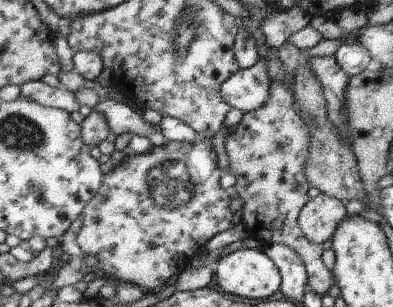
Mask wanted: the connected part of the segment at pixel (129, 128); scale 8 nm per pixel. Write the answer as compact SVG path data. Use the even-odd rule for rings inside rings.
M101 98L92 110L105 118L109 131L116 136L122 132L130 132L136 136L146 137L154 147L162 147L166 141L159 128L150 128L142 116L136 114L126 103Z

